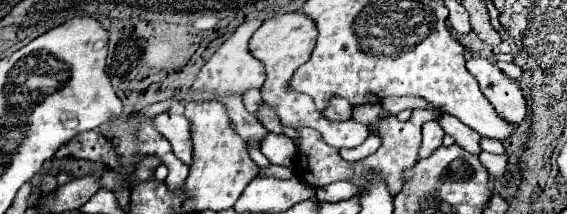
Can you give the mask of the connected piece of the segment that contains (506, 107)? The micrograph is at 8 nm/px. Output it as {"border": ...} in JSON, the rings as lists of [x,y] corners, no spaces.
{"border":[[[485,58],[467,60],[467,70],[477,78],[483,96],[495,108],[497,116],[505,122],[519,124],[525,116],[525,98],[515,84],[515,80],[507,78],[501,70],[497,70]]]}

